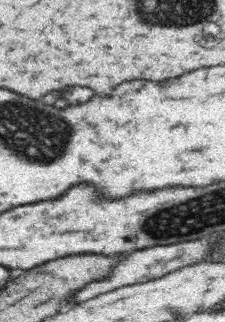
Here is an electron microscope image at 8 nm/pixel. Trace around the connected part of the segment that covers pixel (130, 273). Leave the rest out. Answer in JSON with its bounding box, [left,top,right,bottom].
[72,243,209,303]

